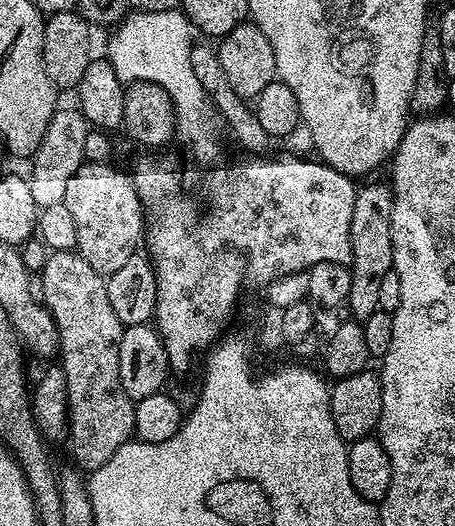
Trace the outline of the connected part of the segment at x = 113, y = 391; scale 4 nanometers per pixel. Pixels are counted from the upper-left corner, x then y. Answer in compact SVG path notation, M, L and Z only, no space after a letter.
M77 250L72 251L50 251L47 254L46 264L42 267L42 287L40 283L40 298L46 304L46 308L52 313L52 317L56 321L56 329L58 330L58 349L60 352L60 366L62 374L66 376L66 405L68 408L68 444L74 450L73 462L77 464L83 472L93 473L96 469L100 469L100 465L104 465L104 461L108 461L108 457L112 457L112 453L116 453L116 449L120 449L128 442L131 442L134 435L134 404L135 400L128 397L128 393L124 393L124 385L120 385L120 337L124 330L124 324L120 321L120 317L116 317L112 305L108 302L108 289L106 288L106 279L100 273L96 273L96 269L92 269L92 265L88 265L88 261L84 261L84 257L79 255Z

